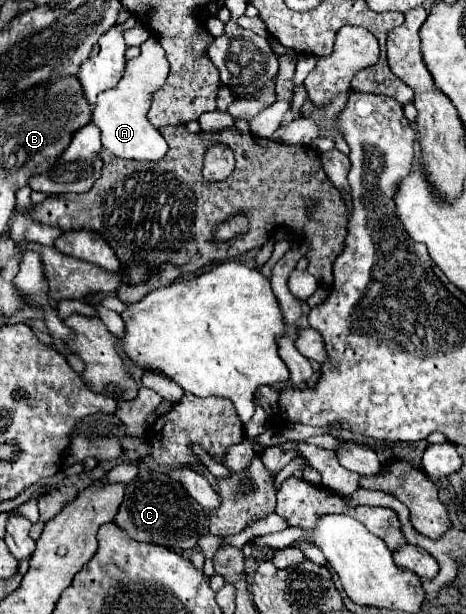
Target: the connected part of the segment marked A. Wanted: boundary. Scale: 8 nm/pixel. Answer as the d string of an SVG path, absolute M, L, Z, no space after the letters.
M152 36L140 46L140 56L126 60L126 68L122 72L120 82L112 90L104 90L98 94L98 102L92 110L92 124L102 132L102 146L108 148L118 158L128 160L162 160L168 144L162 134L150 124L148 108L152 94L164 86L170 74L170 64L158 40Z

